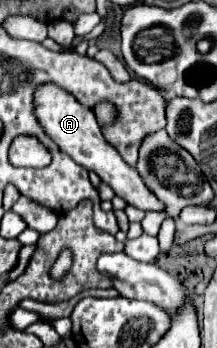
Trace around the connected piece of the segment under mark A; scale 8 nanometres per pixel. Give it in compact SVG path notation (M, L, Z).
M53 82L37 86L33 94L33 104L35 104L35 116L45 130L45 134L65 152L69 154L77 164L81 164L87 170L95 170L95 174L107 182L115 194L119 194L127 204L133 204L141 210L161 210L163 204L155 200L155 196L149 192L149 188L143 184L139 172L125 164L125 160L119 156L119 152L105 140L95 114L91 108L79 104L75 96L71 96L67 90L59 88Z

